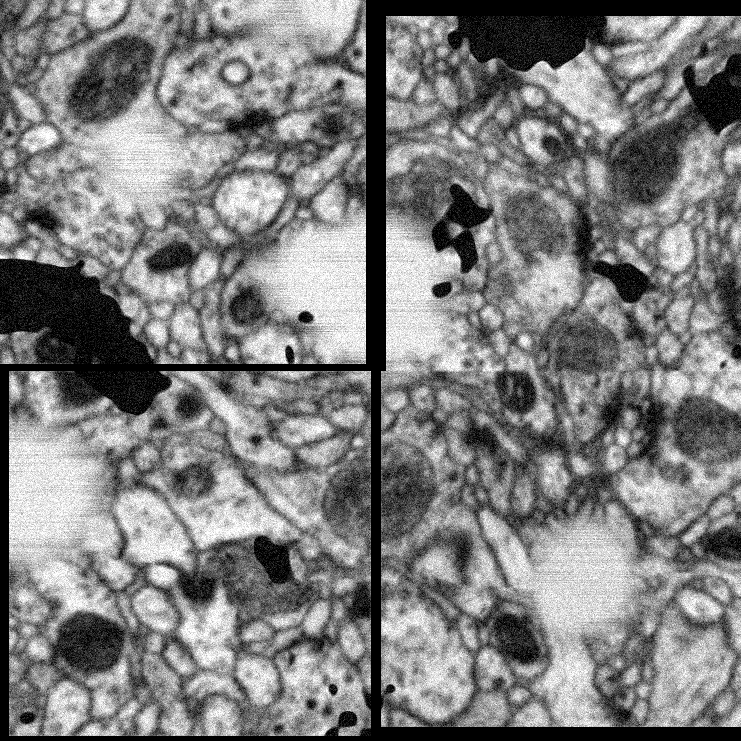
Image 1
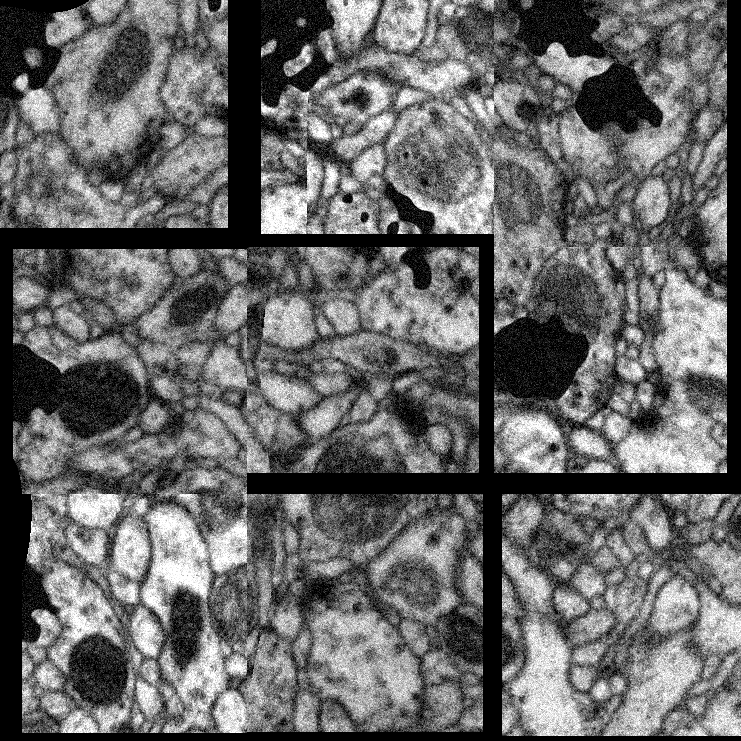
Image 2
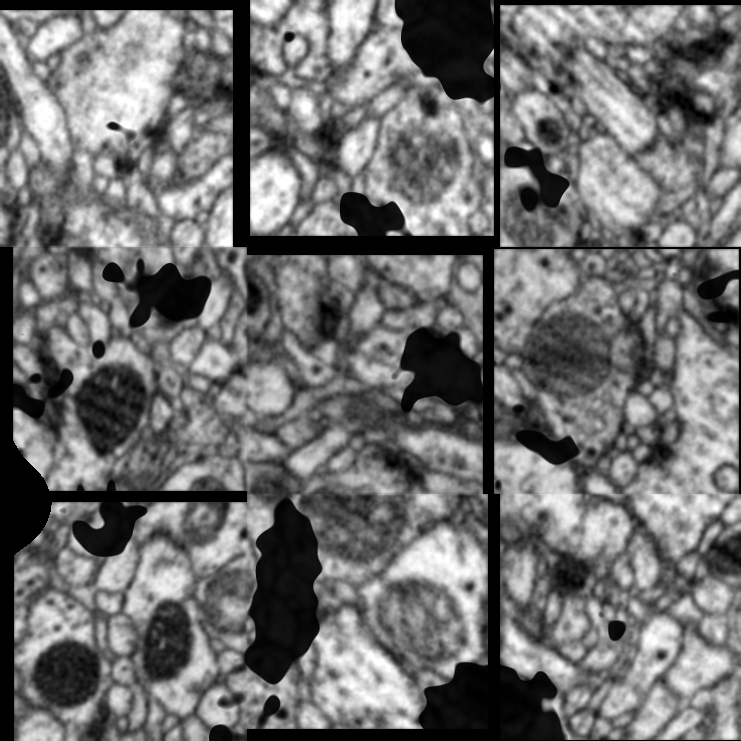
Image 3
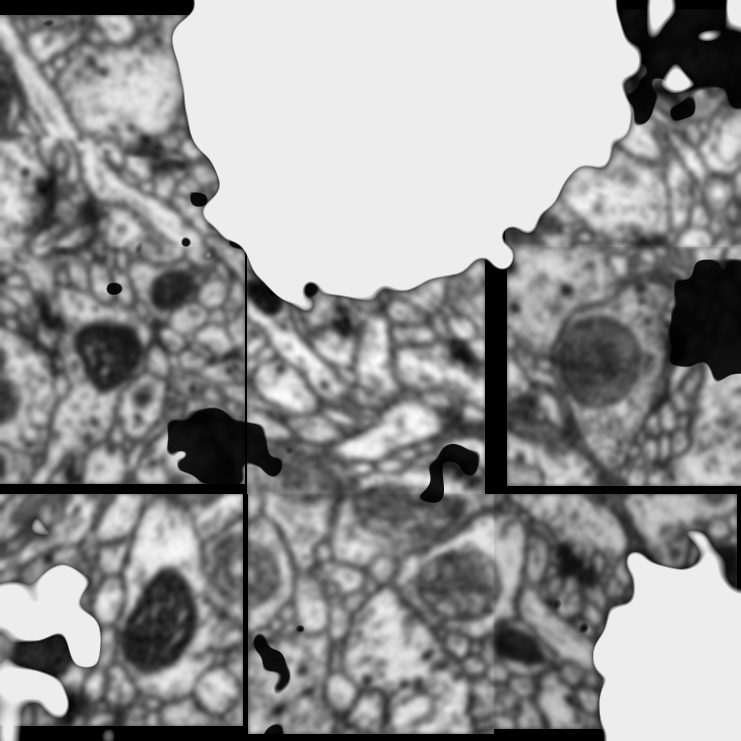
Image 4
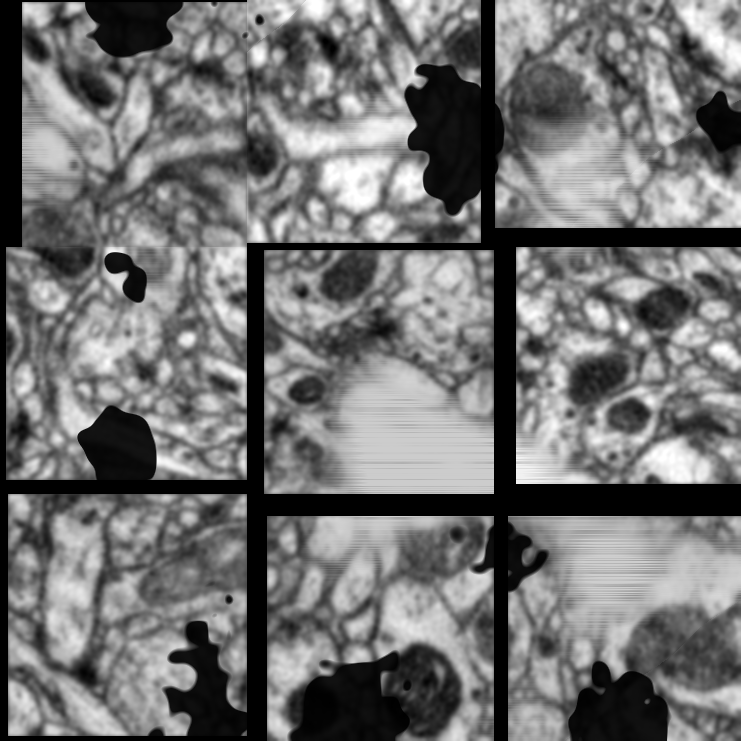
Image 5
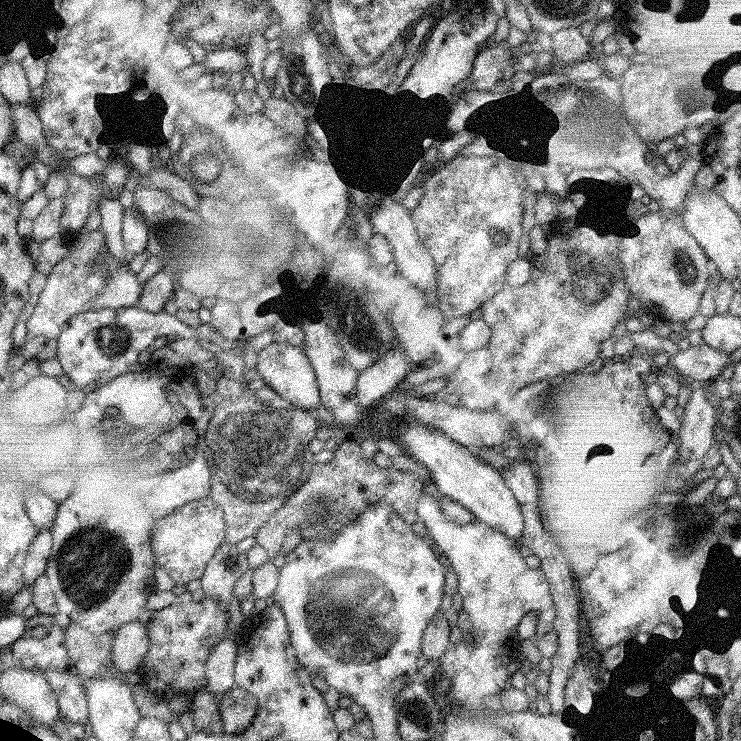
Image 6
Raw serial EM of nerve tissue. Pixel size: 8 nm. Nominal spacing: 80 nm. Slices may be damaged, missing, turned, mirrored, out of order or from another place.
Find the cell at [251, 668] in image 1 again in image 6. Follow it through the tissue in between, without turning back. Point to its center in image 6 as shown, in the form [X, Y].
[130, 644]

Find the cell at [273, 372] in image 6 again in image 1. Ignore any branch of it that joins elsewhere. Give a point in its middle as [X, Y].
[274, 354]

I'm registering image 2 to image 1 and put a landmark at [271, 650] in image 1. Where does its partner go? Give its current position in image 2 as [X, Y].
[239, 683]

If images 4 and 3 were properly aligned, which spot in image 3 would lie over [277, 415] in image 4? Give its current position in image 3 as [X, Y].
[259, 429]

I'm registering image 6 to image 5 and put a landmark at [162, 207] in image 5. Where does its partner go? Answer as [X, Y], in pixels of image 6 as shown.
[383, 456]

